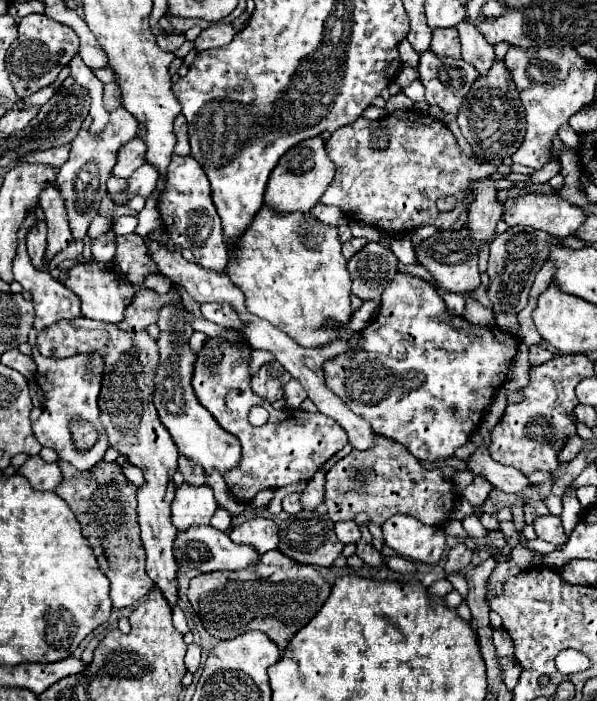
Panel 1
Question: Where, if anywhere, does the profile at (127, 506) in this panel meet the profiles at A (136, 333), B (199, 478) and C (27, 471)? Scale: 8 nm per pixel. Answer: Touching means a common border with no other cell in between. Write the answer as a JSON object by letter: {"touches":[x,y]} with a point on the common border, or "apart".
{"A":{"touches":[141,540]},"B":"apart","C":{"touches":[61,475]}}

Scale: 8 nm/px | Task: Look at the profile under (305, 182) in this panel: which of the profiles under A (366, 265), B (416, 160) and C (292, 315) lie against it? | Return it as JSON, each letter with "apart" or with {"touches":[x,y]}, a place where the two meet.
{"A":"apart","B":{"touches":[334,173]},"C":{"touches":[285,213]}}

